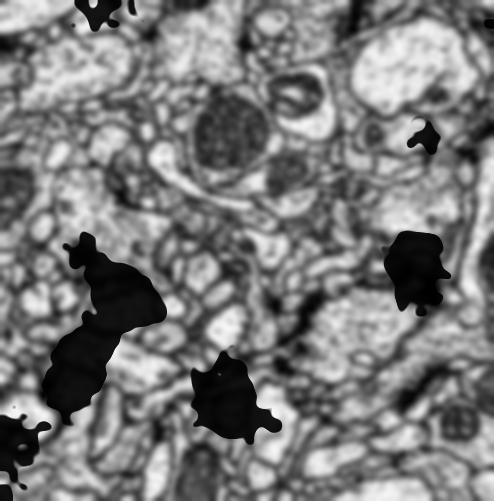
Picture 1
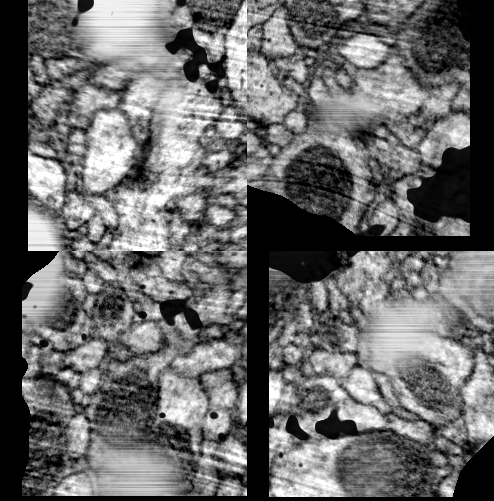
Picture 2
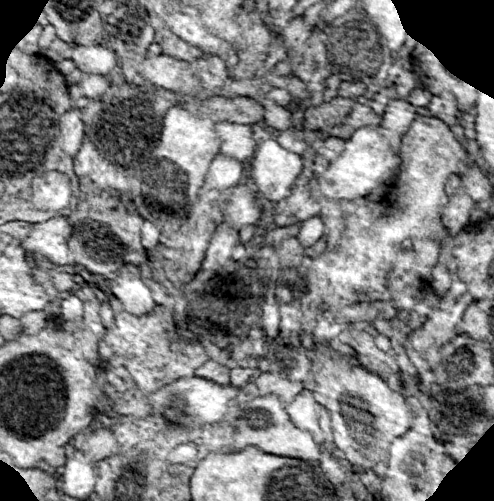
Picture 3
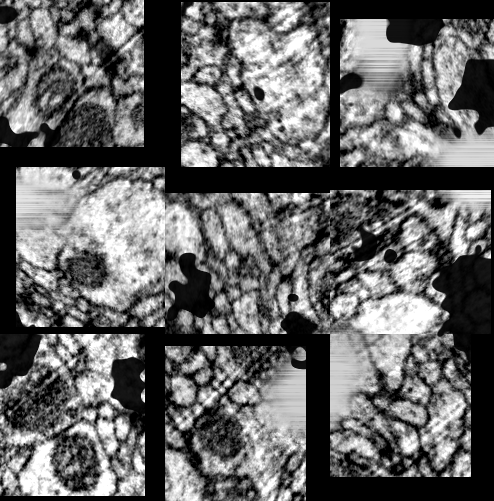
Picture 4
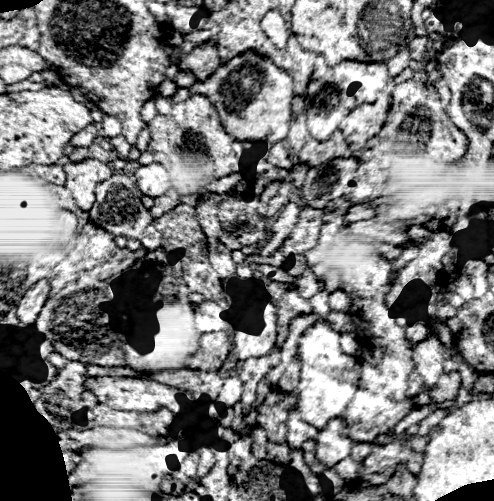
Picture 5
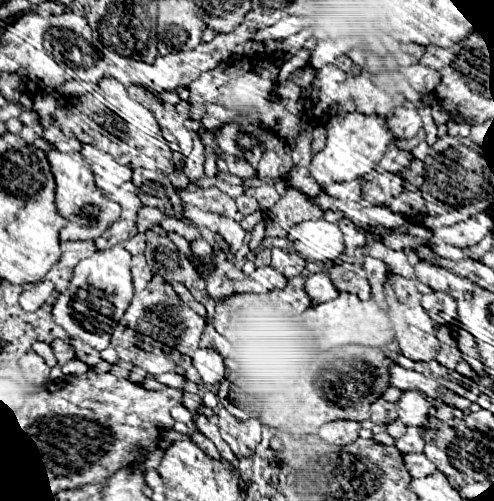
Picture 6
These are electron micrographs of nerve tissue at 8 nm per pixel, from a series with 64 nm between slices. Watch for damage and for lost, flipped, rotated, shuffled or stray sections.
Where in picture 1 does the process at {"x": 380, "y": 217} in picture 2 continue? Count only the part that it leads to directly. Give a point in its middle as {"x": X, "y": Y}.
{"x": 269, "y": 24}

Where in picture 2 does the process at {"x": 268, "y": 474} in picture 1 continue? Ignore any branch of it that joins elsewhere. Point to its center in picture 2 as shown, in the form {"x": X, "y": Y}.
{"x": 142, "y": 95}

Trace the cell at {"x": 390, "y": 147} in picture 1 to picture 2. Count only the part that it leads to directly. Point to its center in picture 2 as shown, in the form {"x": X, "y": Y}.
{"x": 320, "y": 408}

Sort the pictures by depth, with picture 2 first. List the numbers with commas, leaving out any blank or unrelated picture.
2, 3, 5, 6, 4, 1

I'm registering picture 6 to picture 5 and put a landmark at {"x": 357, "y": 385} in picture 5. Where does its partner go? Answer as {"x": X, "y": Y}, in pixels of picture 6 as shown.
{"x": 349, "y": 119}

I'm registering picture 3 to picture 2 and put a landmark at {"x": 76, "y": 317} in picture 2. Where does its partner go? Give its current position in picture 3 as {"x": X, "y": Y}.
{"x": 87, "y": 15}

